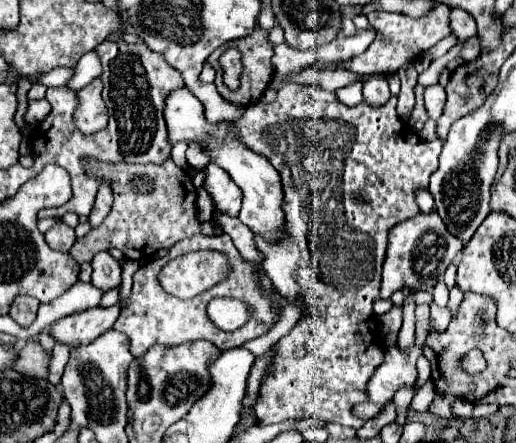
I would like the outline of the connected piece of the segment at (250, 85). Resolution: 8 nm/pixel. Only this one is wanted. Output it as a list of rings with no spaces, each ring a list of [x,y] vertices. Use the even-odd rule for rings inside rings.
[[[256,26],[254,34],[250,34],[248,38],[232,40],[232,42],[226,42],[224,46],[216,48],[216,50],[210,54],[208,62],[210,62],[210,64],[214,66],[214,70],[216,70],[216,86],[218,86],[218,92],[220,92],[224,98],[228,98],[228,102],[234,102],[234,104],[240,104],[240,106],[250,106],[252,102],[258,102],[258,100],[262,98],[264,90],[270,86],[270,80],[272,80],[272,74],[274,74],[272,64],[270,64],[270,56],[272,56],[272,44],[268,42],[268,34],[264,34],[264,30],[260,30],[260,26]],[[228,48],[236,48],[236,50],[242,54],[242,62],[244,62],[244,76],[242,76],[242,82],[244,82],[244,84],[242,84],[238,90],[226,88],[224,78],[222,78],[222,66],[220,66],[220,62],[218,62],[218,58],[220,58]]]

